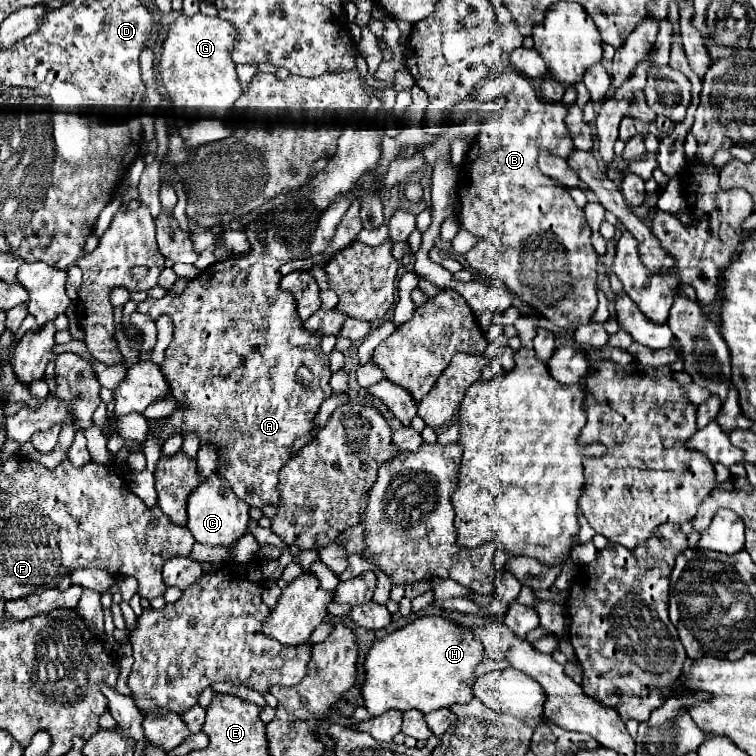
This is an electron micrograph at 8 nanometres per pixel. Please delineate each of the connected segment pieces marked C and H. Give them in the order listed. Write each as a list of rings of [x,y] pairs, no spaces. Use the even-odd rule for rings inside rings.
[[[211,474],[191,496],[187,504],[187,528],[191,530],[193,538],[207,546],[223,546],[231,548],[233,542],[237,542],[247,532],[249,522],[249,504],[239,500],[229,484],[217,476]]]
[[[441,616],[419,618],[373,642],[365,654],[363,706],[371,716],[379,716],[387,710],[407,712],[415,708],[427,714],[453,704],[467,704],[473,698],[473,672],[483,658],[483,644],[471,632],[461,632],[455,622]]]

